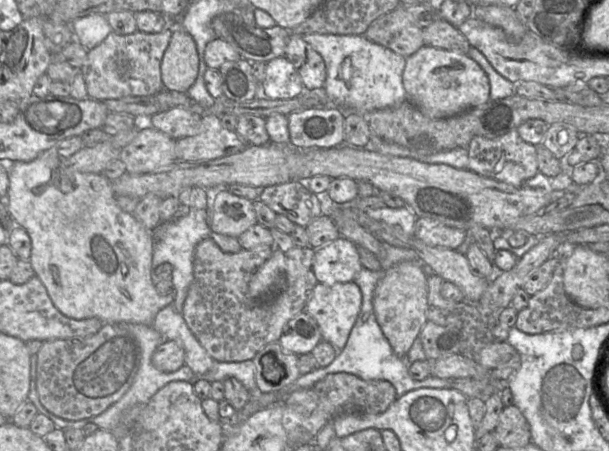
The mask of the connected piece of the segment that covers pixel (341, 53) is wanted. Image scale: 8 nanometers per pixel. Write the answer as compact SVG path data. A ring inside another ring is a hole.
M310 33L302 35L302 38L324 60L326 80L322 90L330 105L344 112L366 113L396 107L407 100L402 80L407 58L368 40L364 35ZM347 58L350 59L352 75L350 80L345 82L341 67Z

